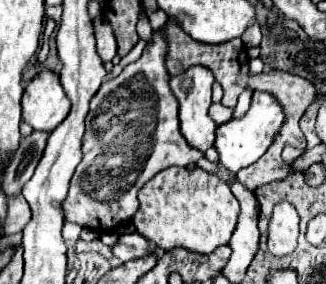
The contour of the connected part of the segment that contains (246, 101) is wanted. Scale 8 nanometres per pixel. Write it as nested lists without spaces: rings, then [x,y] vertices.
[[[247,89],[247,91],[243,91],[243,93],[239,95],[239,103],[237,103],[237,107],[233,109],[233,117],[231,117],[231,119],[237,119],[239,115],[243,115],[245,109],[249,109],[249,105],[251,105],[251,93],[253,93],[253,91]]]

